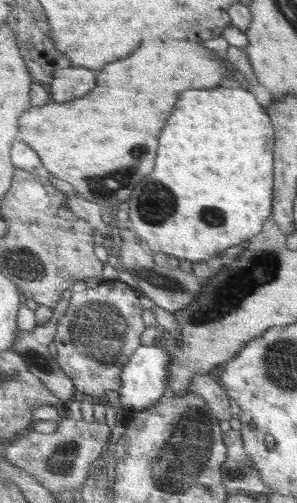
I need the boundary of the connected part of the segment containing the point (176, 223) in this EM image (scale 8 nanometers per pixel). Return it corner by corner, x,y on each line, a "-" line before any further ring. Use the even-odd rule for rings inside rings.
226,84
211,88
211,90
187,90
183,92
183,100
175,104
175,112
167,120
167,128
163,128
163,140
159,140
159,164
155,164
155,172
135,188
135,196
130,196
127,200
129,204
129,226
136,232
138,238
149,249
155,252
164,252
170,254
178,260
189,260
189,262
207,261
213,257
219,256
222,251
231,246
241,244
245,240
249,241
251,236
261,232
263,220
273,212
274,198
274,125
270,120
270,115
265,114
265,110
259,106
253,94
249,91
239,90
239,86

